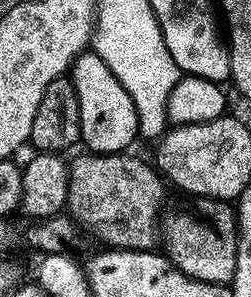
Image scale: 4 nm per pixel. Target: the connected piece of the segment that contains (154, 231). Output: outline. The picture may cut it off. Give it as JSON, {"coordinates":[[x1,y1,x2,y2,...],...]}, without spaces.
{"coordinates":[[126,152,85,155,73,162,73,171,69,173,69,215,85,226,95,241,103,240,105,247,130,251,155,249,160,240,162,203,168,187,158,168]]}

